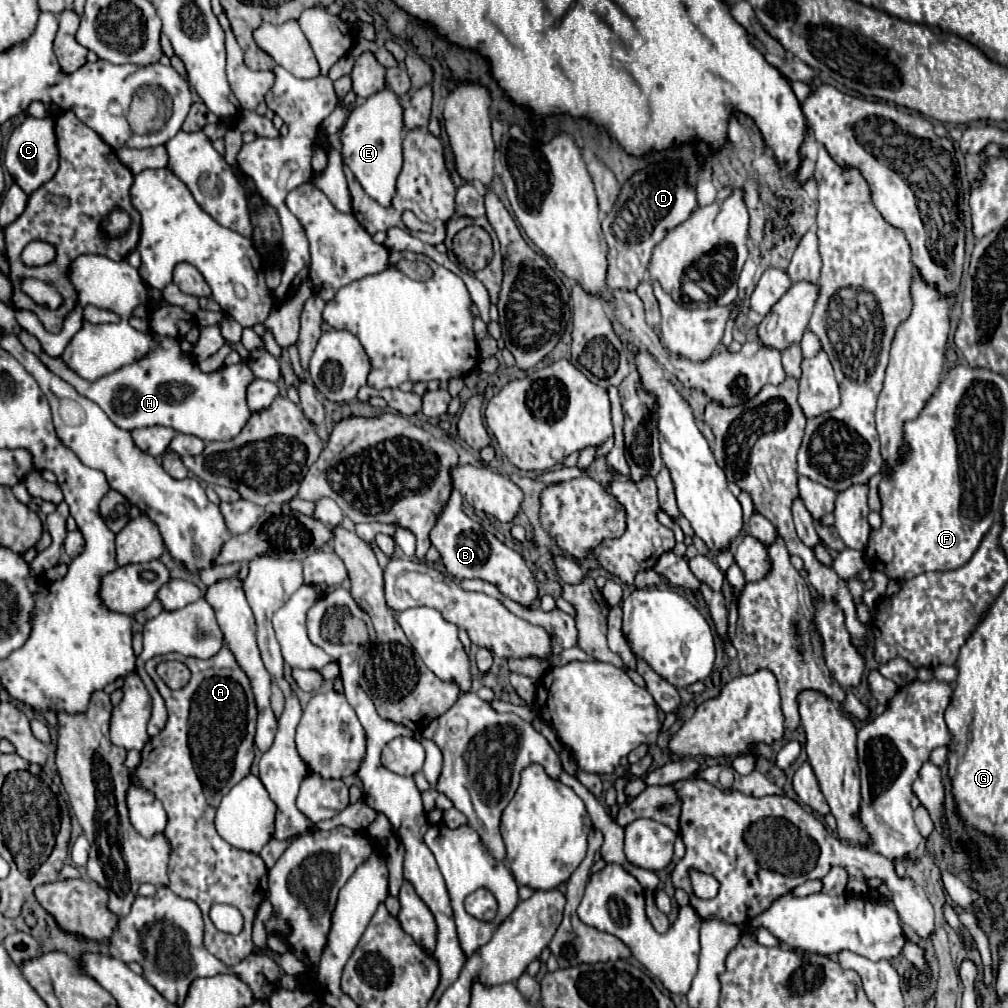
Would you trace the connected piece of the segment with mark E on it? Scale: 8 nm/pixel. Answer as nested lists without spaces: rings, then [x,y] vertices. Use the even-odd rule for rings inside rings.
[[[386,87],[384,91],[370,95],[366,103],[354,107],[346,119],[340,139],[342,139],[344,163],[352,169],[364,191],[370,197],[374,197],[380,205],[390,205],[396,191],[396,179],[402,171],[404,161],[402,155],[404,117],[398,95],[390,87]]]

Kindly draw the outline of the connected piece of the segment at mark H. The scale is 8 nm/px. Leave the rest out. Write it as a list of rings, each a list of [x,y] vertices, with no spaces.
[[[158,335],[154,337],[160,341],[160,347],[156,351],[132,365],[100,377],[94,383],[80,379],[64,365],[62,359],[54,359],[42,353],[40,361],[60,379],[70,383],[82,397],[94,401],[120,429],[134,431],[140,427],[162,425],[174,429],[176,433],[196,435],[204,443],[234,439],[250,417],[246,389],[248,383],[252,383],[252,379],[256,377],[252,375],[248,361],[244,359],[238,365],[220,367],[214,373],[202,373],[192,359],[180,357],[182,351],[178,339]]]

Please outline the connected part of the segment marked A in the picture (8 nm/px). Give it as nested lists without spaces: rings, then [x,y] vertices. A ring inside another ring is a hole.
[[[226,643],[210,659],[186,657],[186,655],[180,655],[180,653],[166,653],[166,655],[152,657],[146,663],[146,673],[152,677],[152,681],[156,683],[160,695],[166,701],[168,721],[166,721],[166,727],[144,745],[142,761],[140,761],[140,767],[138,767],[134,779],[142,787],[146,787],[148,791],[154,791],[154,795],[162,801],[162,805],[166,809],[166,815],[168,815],[168,825],[164,829],[164,835],[172,845],[170,865],[168,865],[168,871],[170,871],[170,885],[168,887],[176,895],[180,895],[182,899],[192,899],[200,907],[202,919],[204,919],[204,925],[206,925],[204,927],[204,945],[206,945],[206,949],[212,955],[216,955],[220,961],[224,961],[226,965],[236,965],[254,951],[252,923],[254,923],[254,917],[256,917],[256,911],[258,911],[260,903],[266,899],[266,893],[268,893],[268,869],[256,853],[240,851],[240,849],[232,847],[230,843],[226,843],[216,833],[214,813],[216,813],[216,807],[218,807],[220,799],[238,781],[242,781],[244,777],[250,775],[250,765],[252,765],[252,759],[254,759],[254,733],[256,733],[256,719],[258,719],[252,685],[250,685],[250,679],[244,673],[244,669],[236,663],[236,657],[232,655],[232,651]],[[164,659],[178,659],[184,665],[188,665],[188,669],[192,671],[192,679],[184,689],[172,691],[160,681],[160,677],[156,675],[156,665]],[[214,903],[234,905],[244,915],[242,933],[228,935],[228,933],[218,931],[212,925],[212,921],[208,919],[208,909]]]

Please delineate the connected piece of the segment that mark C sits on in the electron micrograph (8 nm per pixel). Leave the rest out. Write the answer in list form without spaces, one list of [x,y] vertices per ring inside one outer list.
[[[28,115],[26,121],[18,125],[8,139],[8,145],[4,151],[4,165],[8,173],[12,175],[12,179],[28,195],[36,191],[38,187],[42,187],[44,183],[48,183],[58,171],[58,147],[56,147],[56,135],[54,135],[54,119],[52,117],[36,119]]]

